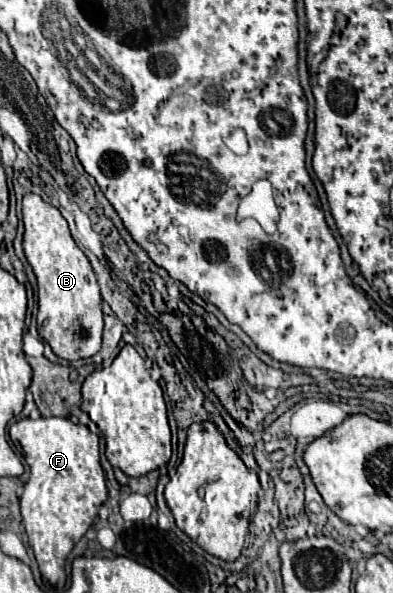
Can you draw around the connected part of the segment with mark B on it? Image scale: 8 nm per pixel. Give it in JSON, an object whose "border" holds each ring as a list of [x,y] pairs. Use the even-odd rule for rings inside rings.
{"border":[[[26,194],[22,200],[22,220],[24,220],[24,254],[38,278],[38,332],[50,344],[52,352],[64,360],[90,358],[100,350],[102,344],[102,296],[92,270],[90,260],[74,242],[66,220],[60,210],[44,202],[38,194]]]}

